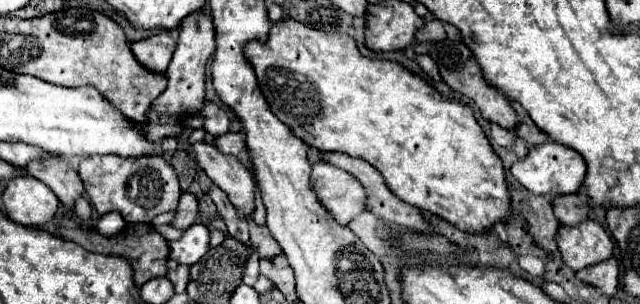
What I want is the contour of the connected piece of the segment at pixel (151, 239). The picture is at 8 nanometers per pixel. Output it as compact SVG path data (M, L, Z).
M65 217L59 223L57 231L59 231L61 237L65 237L69 241L75 241L89 251L97 251L97 253L103 253L103 255L117 255L117 257L127 259L133 267L133 279L135 279L137 287L141 287L151 277L163 277L167 273L165 263L169 259L169 245L167 245L165 237L159 235L151 225L125 225L121 233L117 233L113 237L105 237L105 235L93 233L93 229L89 229L89 227L83 227L73 217Z

